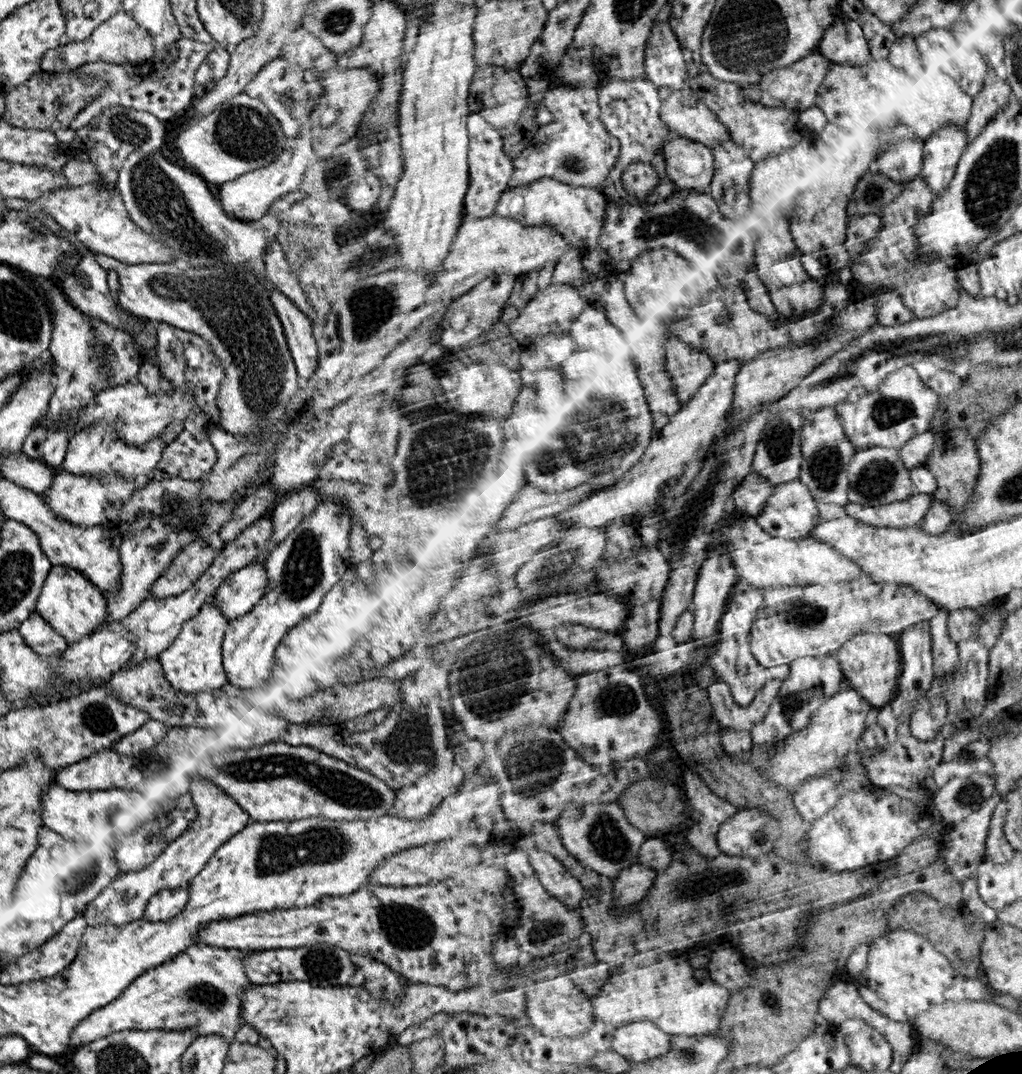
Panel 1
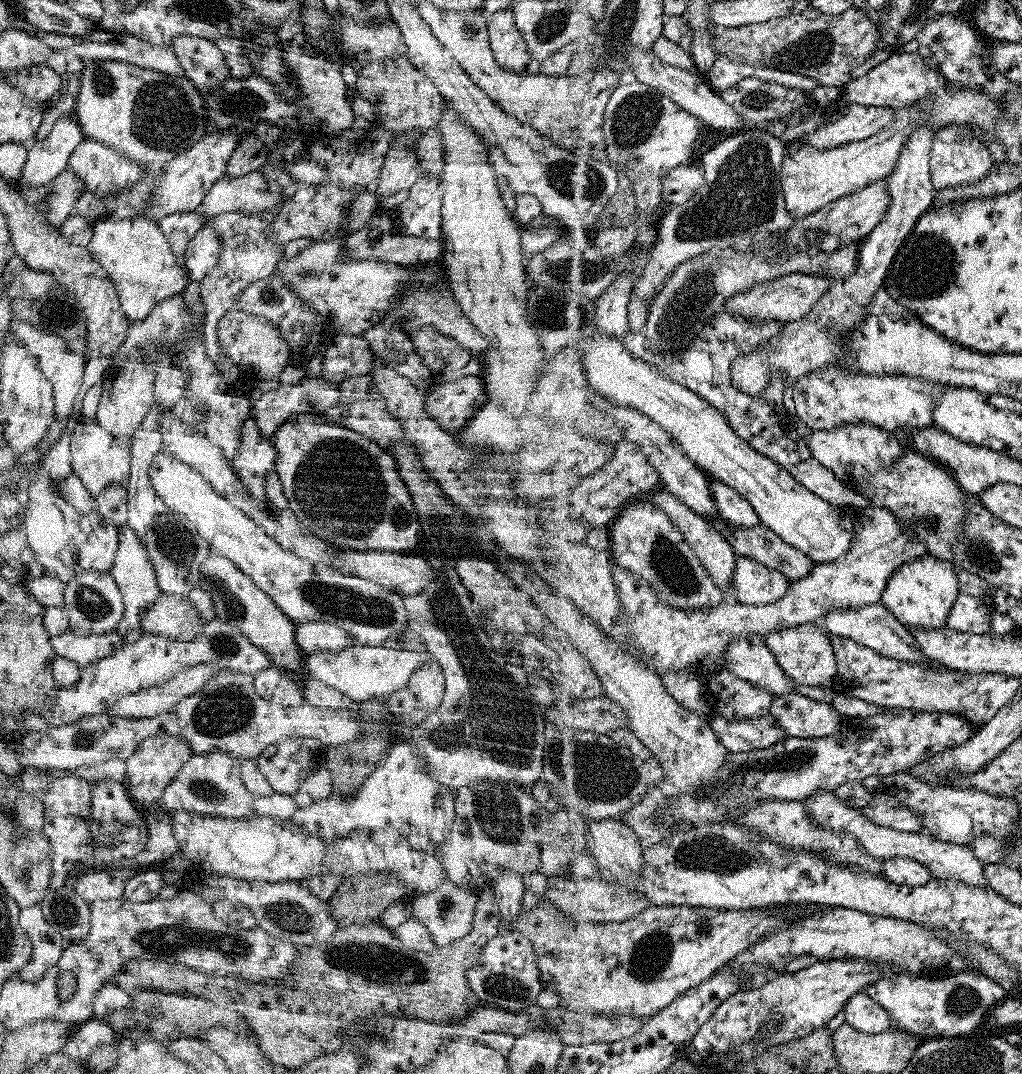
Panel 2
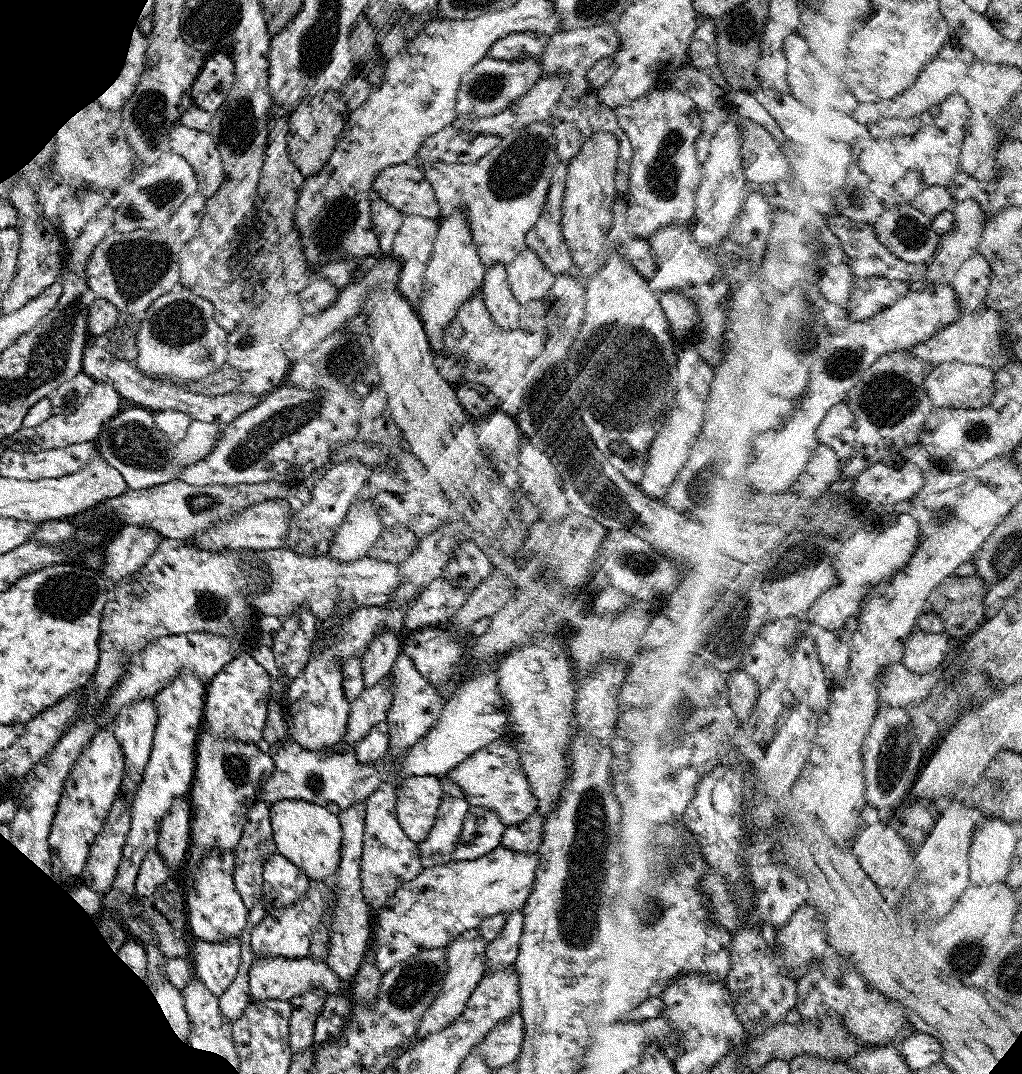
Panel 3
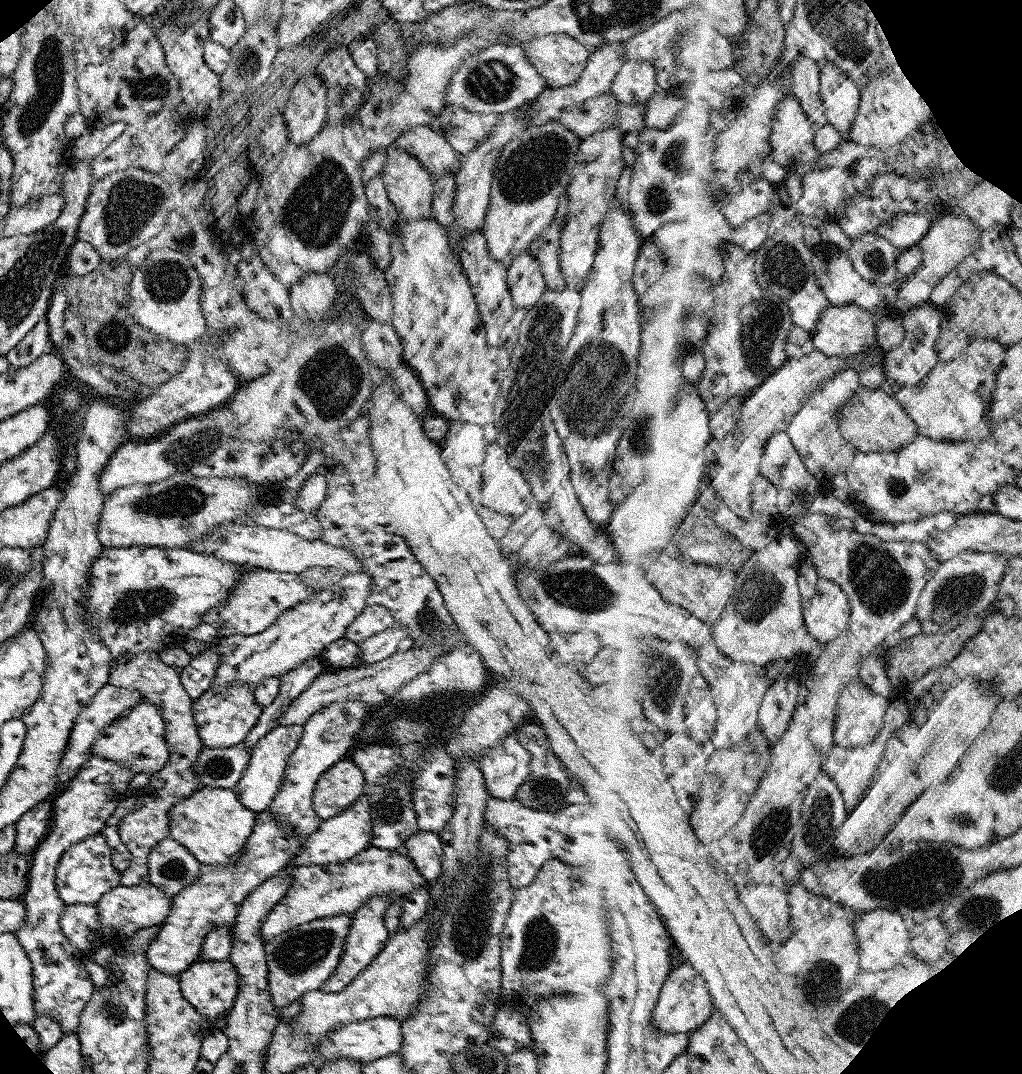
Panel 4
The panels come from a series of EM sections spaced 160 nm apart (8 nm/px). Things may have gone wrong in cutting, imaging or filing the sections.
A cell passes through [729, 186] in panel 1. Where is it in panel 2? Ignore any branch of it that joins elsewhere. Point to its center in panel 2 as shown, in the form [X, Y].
[178, 229]

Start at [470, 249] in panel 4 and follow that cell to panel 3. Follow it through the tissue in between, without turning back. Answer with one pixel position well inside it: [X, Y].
[504, 306]

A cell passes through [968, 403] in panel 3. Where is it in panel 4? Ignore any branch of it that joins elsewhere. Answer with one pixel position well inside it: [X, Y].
[873, 420]

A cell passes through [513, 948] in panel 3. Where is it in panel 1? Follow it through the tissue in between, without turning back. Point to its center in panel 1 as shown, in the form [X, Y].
[135, 852]

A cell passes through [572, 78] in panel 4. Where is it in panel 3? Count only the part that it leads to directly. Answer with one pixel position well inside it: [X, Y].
[519, 45]

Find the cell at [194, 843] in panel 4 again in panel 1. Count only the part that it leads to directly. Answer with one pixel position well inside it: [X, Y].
[73, 608]

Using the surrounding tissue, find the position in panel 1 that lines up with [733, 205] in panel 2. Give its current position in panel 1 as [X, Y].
[169, 238]

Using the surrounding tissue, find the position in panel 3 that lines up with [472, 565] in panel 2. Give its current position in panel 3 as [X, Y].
[606, 528]

